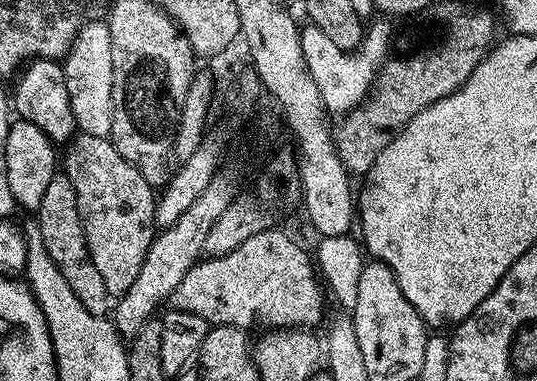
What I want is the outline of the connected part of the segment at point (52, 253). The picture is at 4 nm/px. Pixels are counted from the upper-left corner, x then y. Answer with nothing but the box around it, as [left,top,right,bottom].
[37,173,109,316]

